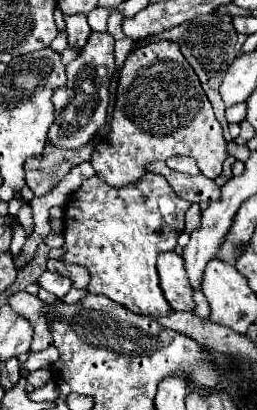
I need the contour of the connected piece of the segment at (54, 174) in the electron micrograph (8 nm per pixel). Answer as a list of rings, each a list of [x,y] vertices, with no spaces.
[[[101,137],[101,139],[89,141],[87,147],[79,147],[79,149],[61,149],[61,147],[53,147],[51,143],[47,143],[45,151],[41,153],[41,159],[25,161],[27,187],[31,187],[35,195],[49,193],[69,173],[73,165],[91,161],[91,155],[97,149],[99,141],[105,141],[105,139]]]

